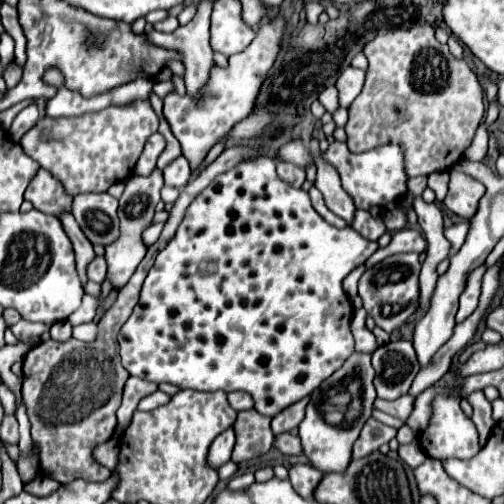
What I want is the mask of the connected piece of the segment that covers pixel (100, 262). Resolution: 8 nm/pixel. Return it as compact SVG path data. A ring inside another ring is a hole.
M96 256L90 262L90 266L88 266L88 278L92 282L98 282L98 284L102 284L106 280L106 260L104 260L104 256Z

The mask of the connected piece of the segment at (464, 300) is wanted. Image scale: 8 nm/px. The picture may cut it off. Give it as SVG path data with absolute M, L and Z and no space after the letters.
M480 266L480 268L476 268L476 272L470 274L470 278L466 282L466 288L464 288L462 296L460 296L460 308L458 308L458 314L456 314L458 322L466 320L476 310L481 294L484 272L486 272L486 268Z

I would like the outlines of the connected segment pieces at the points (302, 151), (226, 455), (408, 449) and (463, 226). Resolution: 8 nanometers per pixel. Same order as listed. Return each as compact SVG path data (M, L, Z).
M292 140L292 142L284 144L284 146L280 148L280 152L278 152L278 158L280 158L280 160L294 162L294 164L298 164L298 166L302 166L302 168L306 168L306 162L312 160L312 156L310 156L308 148L302 144L302 140Z
M232 428L224 430L210 446L210 456L208 456L208 464L212 464L214 468L220 468L224 462L230 460L230 454L234 448L236 435Z
M414 440L414 442L408 444L408 446L400 446L400 448L398 448L398 456L400 456L400 460L402 460L404 464L408 464L410 468L416 468L416 466L420 466L420 464L426 460L426 454L420 450L418 440Z
M468 222L452 224L450 228L444 230L444 236L452 242L452 250L454 250L454 252L462 246L462 242L464 242L464 238L466 238L466 232L468 232Z

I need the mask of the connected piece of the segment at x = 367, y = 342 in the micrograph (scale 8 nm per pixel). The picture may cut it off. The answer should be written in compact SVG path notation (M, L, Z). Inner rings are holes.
M364 308L355 310L354 314L352 314L352 320L350 320L350 332L354 336L356 350L372 350L374 352L378 348L378 344L376 344L374 334L364 324L367 316L368 314Z

